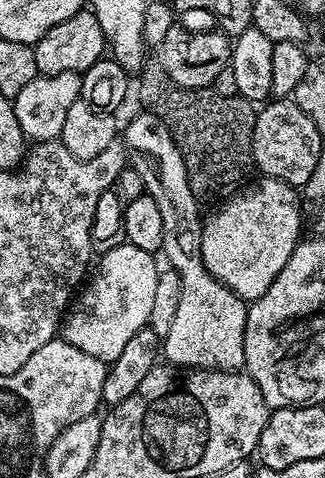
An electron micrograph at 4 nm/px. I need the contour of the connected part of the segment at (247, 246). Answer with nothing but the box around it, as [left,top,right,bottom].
[202,176,302,303]

